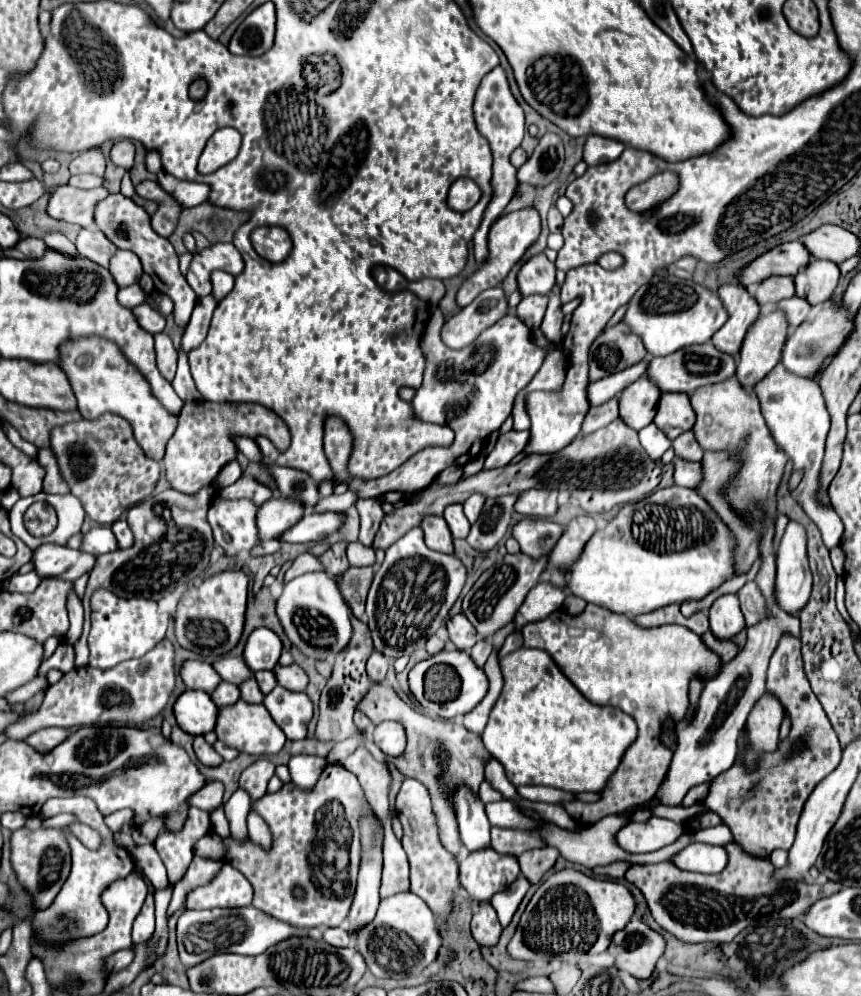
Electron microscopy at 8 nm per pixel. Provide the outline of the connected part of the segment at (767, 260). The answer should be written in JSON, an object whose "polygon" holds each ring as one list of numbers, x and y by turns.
{"polygon":[[802,242,780,244,746,266,740,274,740,282,744,286,750,286,760,284,770,276,796,276,810,264,810,260,812,256]]}

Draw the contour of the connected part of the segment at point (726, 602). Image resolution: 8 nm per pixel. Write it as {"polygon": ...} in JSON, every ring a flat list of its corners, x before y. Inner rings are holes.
{"polygon":[[724,594,714,600,710,608,710,630,718,640,730,640,746,628,744,614,740,612,738,596]]}

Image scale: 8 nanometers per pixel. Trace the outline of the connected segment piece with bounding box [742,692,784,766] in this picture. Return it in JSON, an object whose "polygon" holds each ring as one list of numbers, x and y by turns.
{"polygon":[[766,692,760,698,760,702,756,702,756,706,752,708,748,724,746,724,748,740,750,740,750,750,742,754,742,760,748,766,754,766,754,762,756,762,760,752,776,750,782,720,784,720,784,710]]}

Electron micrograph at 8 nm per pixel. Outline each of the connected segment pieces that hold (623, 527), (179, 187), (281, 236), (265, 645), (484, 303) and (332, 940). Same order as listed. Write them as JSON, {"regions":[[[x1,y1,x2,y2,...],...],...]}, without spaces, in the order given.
{"regions":[[[670,486,656,490,640,502,626,504,604,530,596,530,578,562,568,568,568,590,586,602,632,618,668,604,702,600,710,592,716,592,726,580,736,576,734,550,734,532,720,520,716,510,698,494,698,490]],[[160,172,160,186,164,186,164,190,168,190,168,194,174,196,182,206,202,204,208,200,210,194,208,184,178,180,166,172]],[[282,226,256,228,252,232,252,244,254,244,254,250,260,252,260,256,264,256,266,260,272,260,272,262,284,260,288,256,288,252,292,250,290,234]],[[258,628,248,636,244,648,244,660,252,672,274,670,280,654,282,654,282,642,272,630]],[[500,286,488,288,472,304,452,316,442,328,442,342,448,348,462,350,470,346,480,332,496,324,508,312,508,302]],[[326,928,324,930,324,940,332,946,338,946,338,948,344,948,344,946,352,946,352,938,346,930,342,928]]]}

